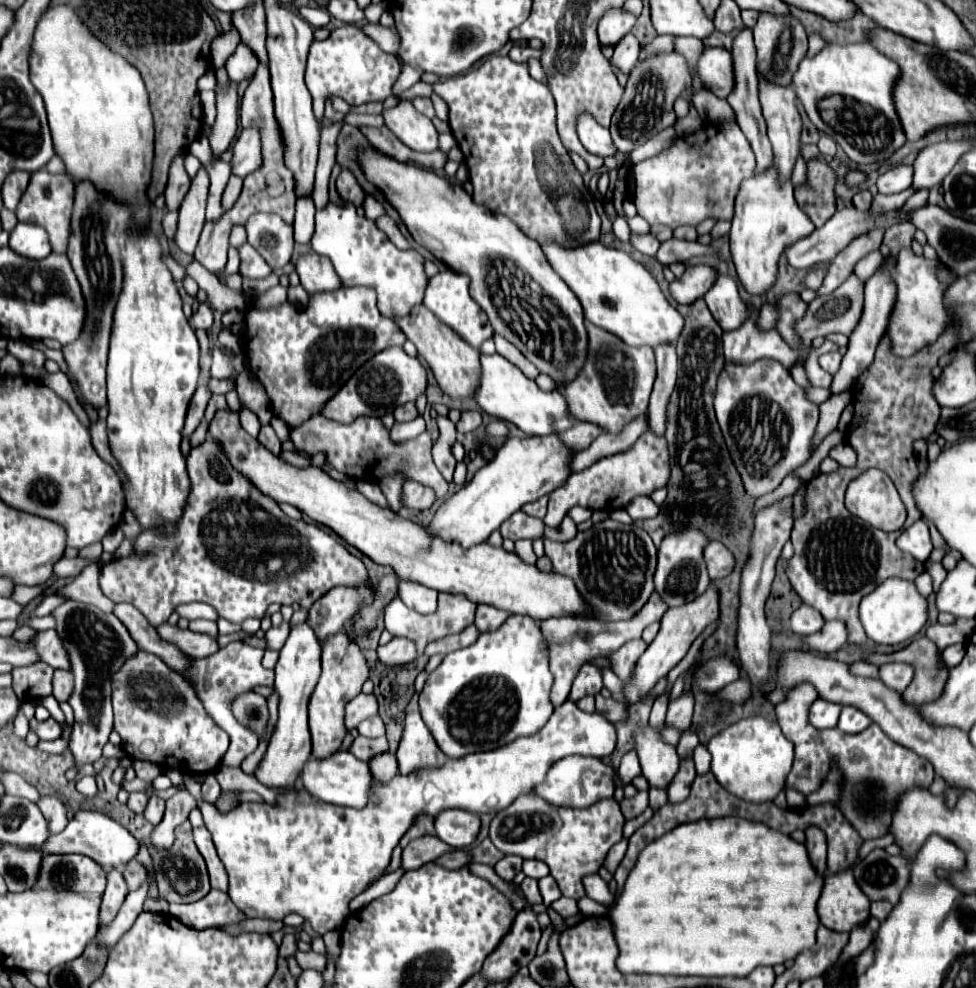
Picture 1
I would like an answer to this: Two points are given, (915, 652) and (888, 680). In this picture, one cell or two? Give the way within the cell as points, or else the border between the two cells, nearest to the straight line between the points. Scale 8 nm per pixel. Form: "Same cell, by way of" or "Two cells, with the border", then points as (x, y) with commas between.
Two cells, with the border (878, 667), (893, 662), (904, 662), (913, 667), (913, 681), (902, 693)

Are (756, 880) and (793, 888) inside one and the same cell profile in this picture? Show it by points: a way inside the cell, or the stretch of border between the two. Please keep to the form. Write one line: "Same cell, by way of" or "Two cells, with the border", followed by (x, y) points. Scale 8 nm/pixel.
Same cell, by way of (774, 890)

